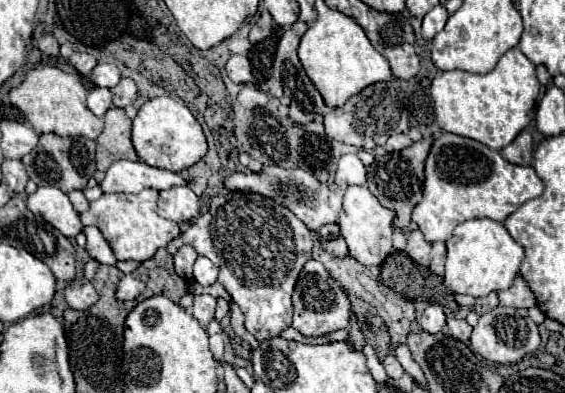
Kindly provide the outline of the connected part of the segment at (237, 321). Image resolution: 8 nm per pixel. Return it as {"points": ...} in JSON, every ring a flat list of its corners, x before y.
{"points":[[229,302,229,306,231,306,229,318,231,318,231,326,233,326,235,334,237,334,243,342,247,342,247,344,255,350,255,348,259,346,259,340,257,340,253,334,249,334,249,332,245,330,245,326,243,326,243,312,241,312,241,308,239,308,237,304,233,304,233,302]]}

